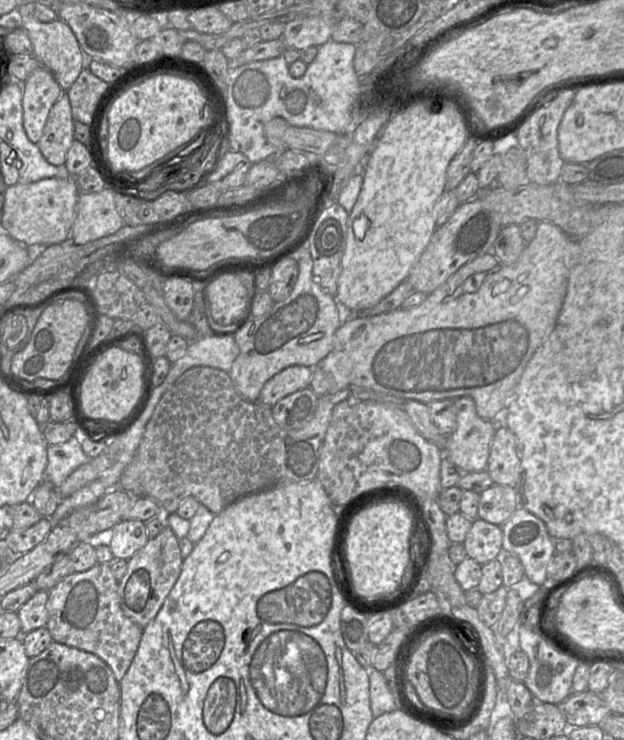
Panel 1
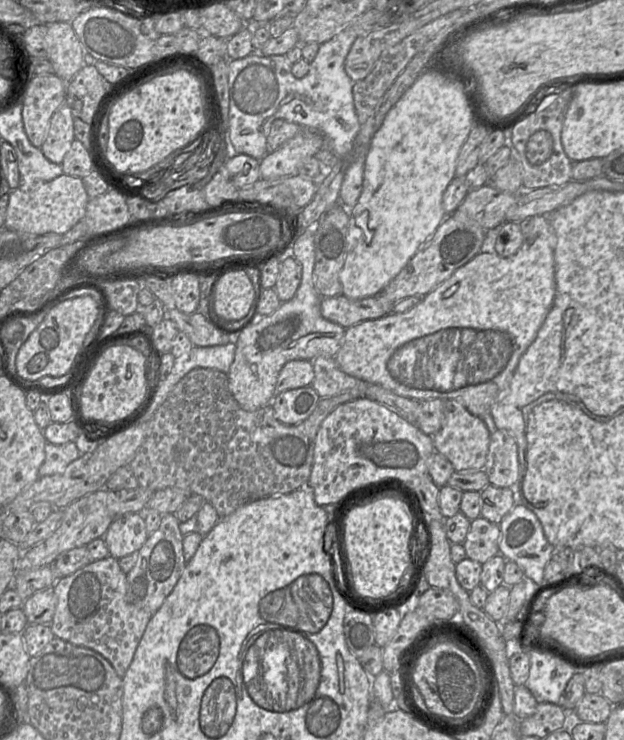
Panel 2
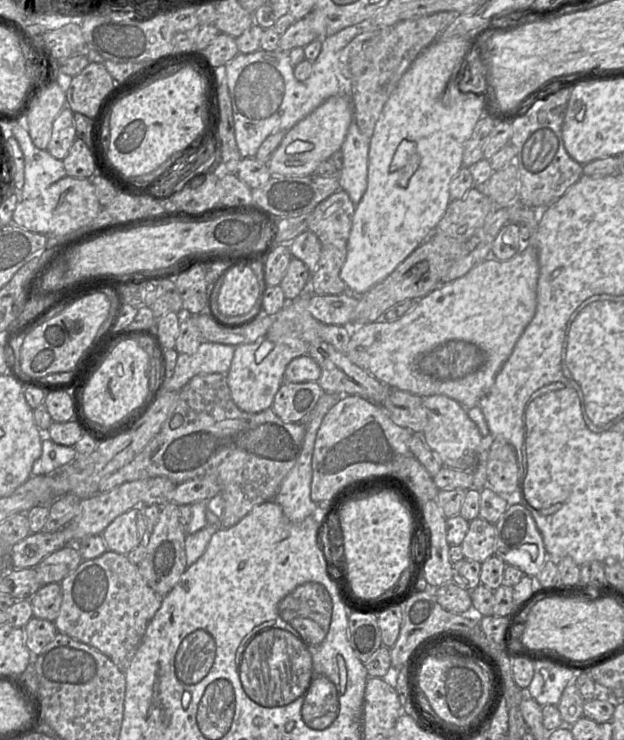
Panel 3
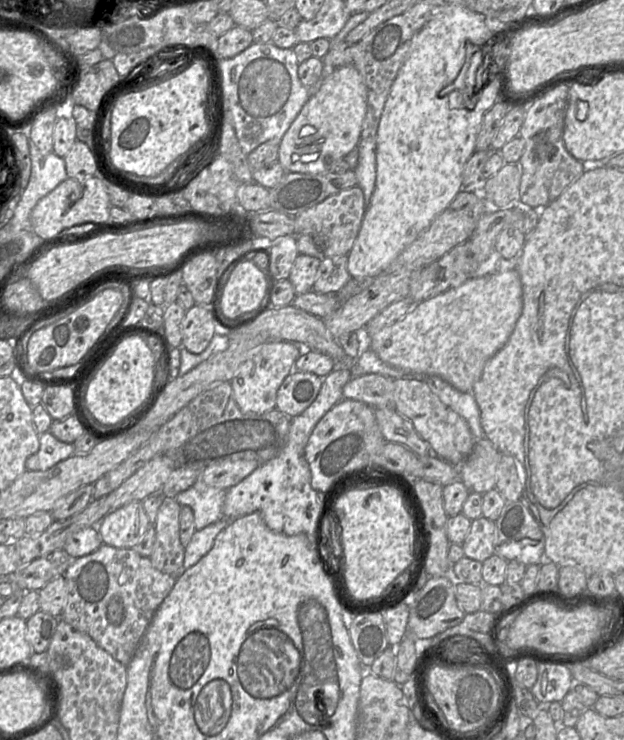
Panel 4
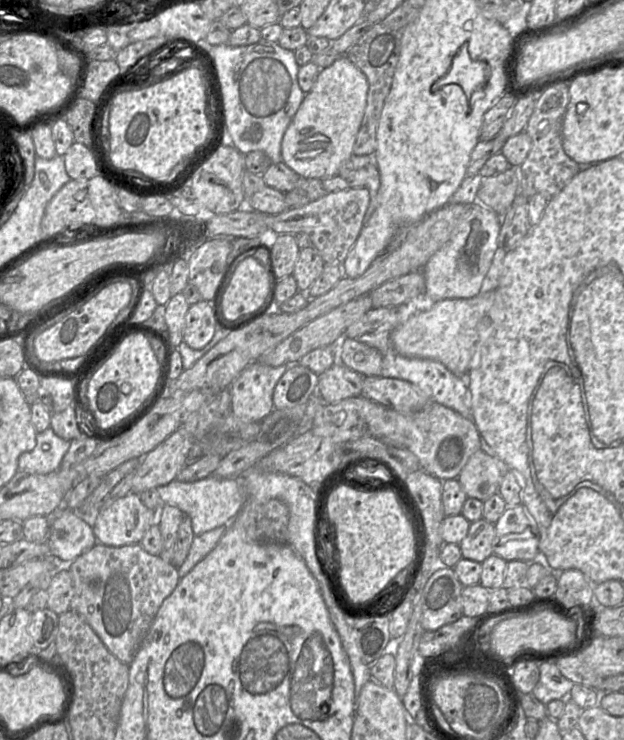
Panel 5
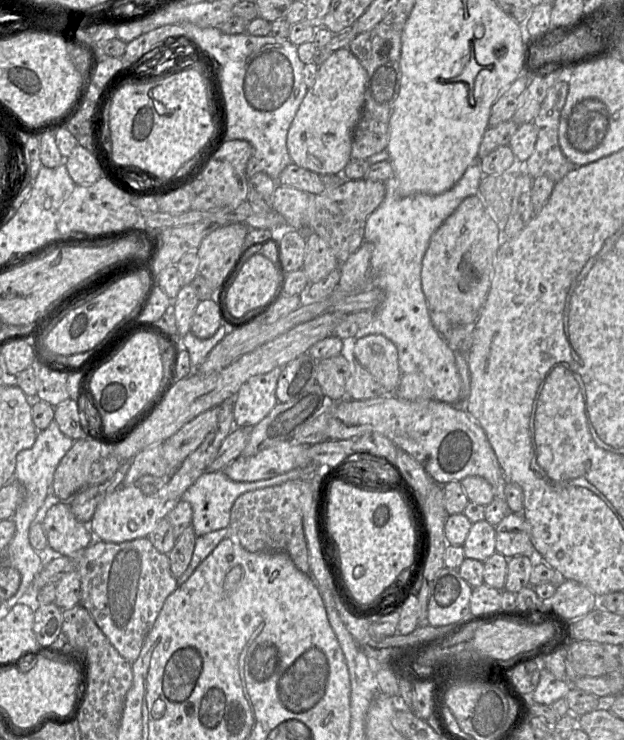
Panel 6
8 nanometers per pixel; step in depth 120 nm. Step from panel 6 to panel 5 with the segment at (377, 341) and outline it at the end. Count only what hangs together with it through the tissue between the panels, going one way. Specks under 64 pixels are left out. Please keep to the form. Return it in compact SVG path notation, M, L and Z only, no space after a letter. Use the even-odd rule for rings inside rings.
M343 337L342 363L365 377L381 376L381 352L357 339Z

